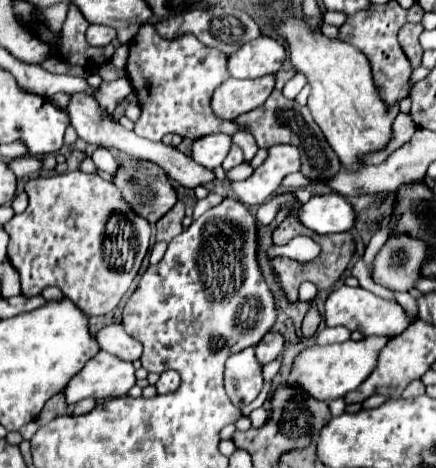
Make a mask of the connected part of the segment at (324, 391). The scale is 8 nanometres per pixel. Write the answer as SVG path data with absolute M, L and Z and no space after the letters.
M368 336L360 342L348 340L342 344L328 344L328 346L310 346L300 356L296 356L292 372L288 376L288 382L298 382L304 390L310 392L316 400L334 400L342 398L346 392L356 390L374 370L378 354L382 346L386 346L386 336Z

